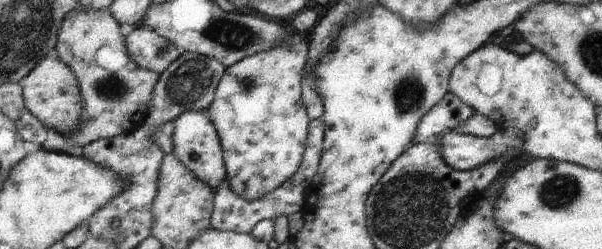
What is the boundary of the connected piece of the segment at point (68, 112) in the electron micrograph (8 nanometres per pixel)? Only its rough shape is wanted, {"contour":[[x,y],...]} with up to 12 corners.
{"contour":[[54,54],[20,82],[27,112],[73,134],[83,98]]}

